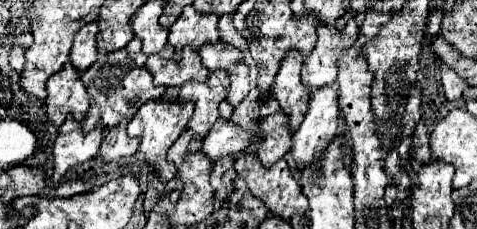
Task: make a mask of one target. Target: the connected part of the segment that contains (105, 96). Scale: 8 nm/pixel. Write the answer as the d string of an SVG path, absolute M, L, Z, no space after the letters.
M125 48L115 50L111 54L99 54L95 64L91 64L89 70L85 70L81 78L91 96L91 108L85 120L81 122L85 132L91 132L95 126L103 126L107 130L117 124L127 126L131 118L135 116L135 112L147 100L155 100L165 94L165 86L155 86L151 72L145 66L137 66L133 58L127 56Z

